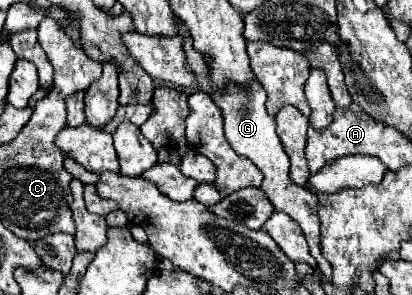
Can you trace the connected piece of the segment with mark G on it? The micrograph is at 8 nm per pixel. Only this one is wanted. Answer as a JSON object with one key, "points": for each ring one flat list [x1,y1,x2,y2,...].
{"points":[[176,17,176,29,178,35,184,37,184,53,186,53,186,65,188,69,194,73,194,83,196,89,202,89,206,93,210,93,216,101,216,105,220,107,222,115,224,115,224,135,230,143,230,147,250,159,262,173,264,173,264,181,260,185,260,189,268,195,270,203,274,205,276,211,284,211,286,215,290,215,296,225,302,229,308,247,310,247,310,255,316,259,318,269,322,271,322,275,326,279,332,279,332,265,326,261,326,257,322,255,320,249,320,219,318,219,318,197,312,191,306,191,304,187,292,185,290,183,290,157,282,147,282,141,276,133,276,123,274,117,266,111,266,93,264,87,260,85,260,81,254,77,250,83,224,83,224,87,214,87,212,79,210,79,210,67,208,67,208,57,204,57,204,53,196,51,192,45,192,37,188,33,188,27]]}

